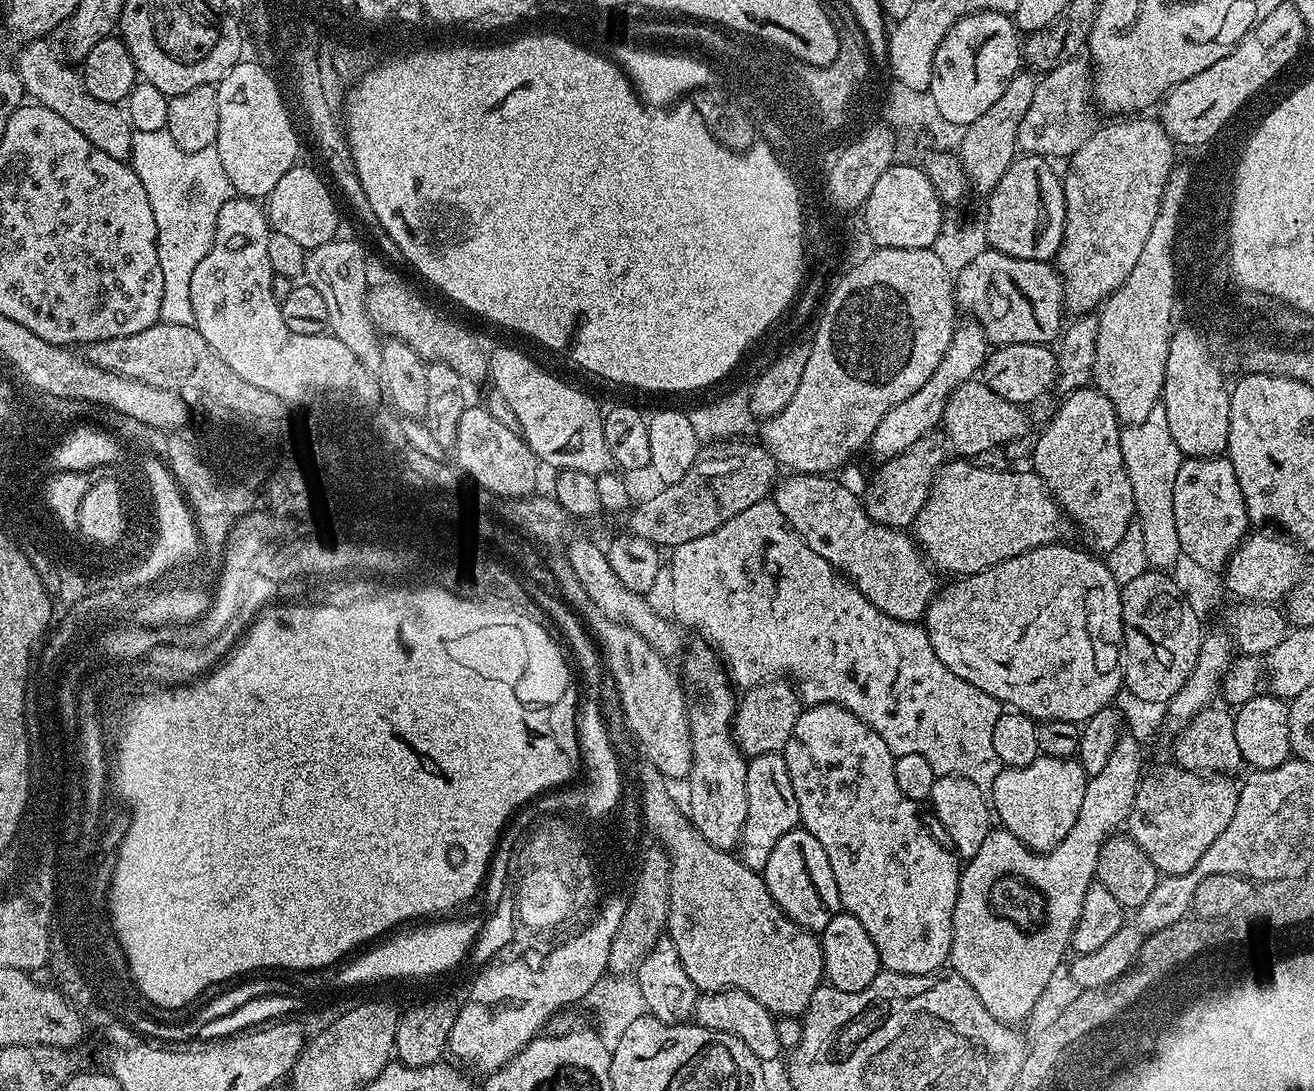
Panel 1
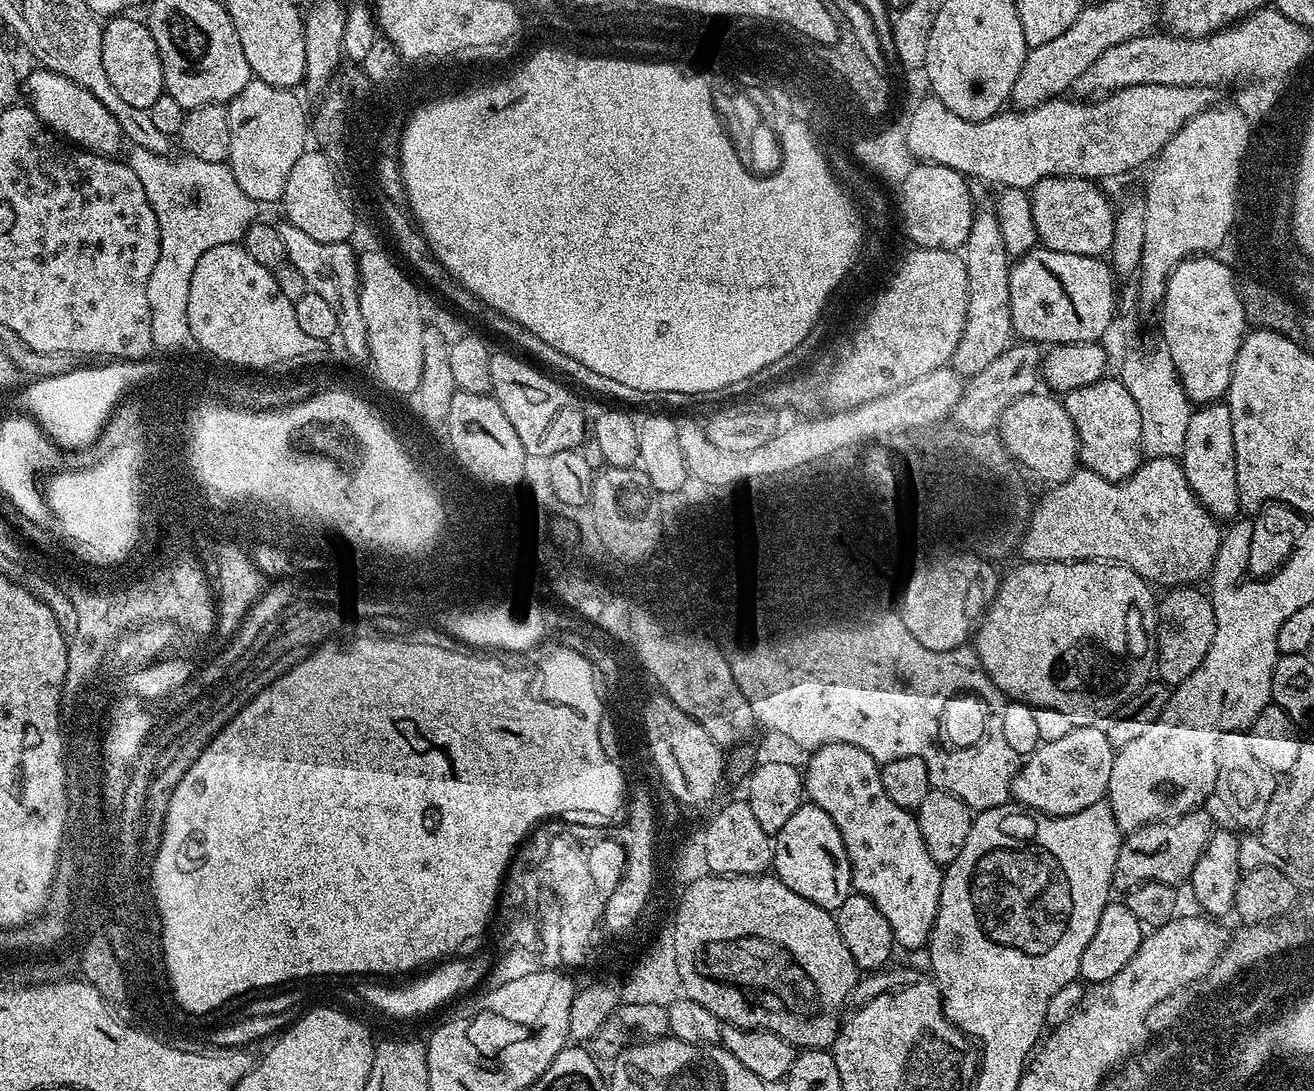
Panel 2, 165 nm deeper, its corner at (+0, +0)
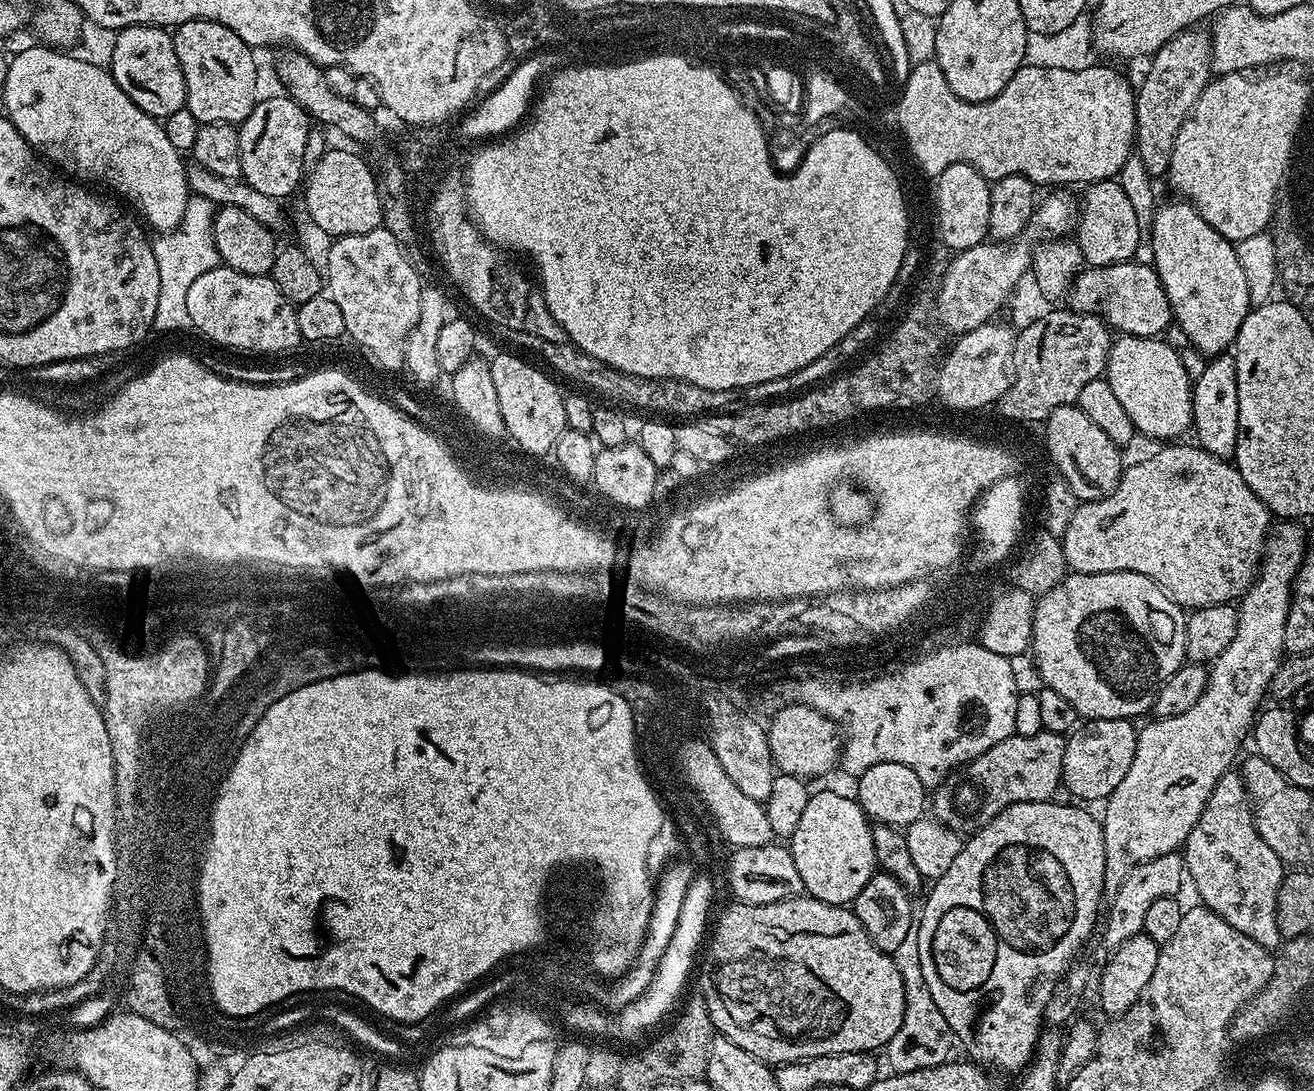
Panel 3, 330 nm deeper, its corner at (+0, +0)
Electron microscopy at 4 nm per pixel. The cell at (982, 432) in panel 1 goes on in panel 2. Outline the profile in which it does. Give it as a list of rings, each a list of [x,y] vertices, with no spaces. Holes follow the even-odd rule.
[[[1043,391],[1027,392],[1025,396],[1006,406],[998,425],[999,439],[1005,448],[1009,448],[1014,459],[1031,468],[1039,479],[1048,480],[1049,485],[1061,484],[1077,470],[1080,443],[1074,422],[1064,409],[1063,399]]]

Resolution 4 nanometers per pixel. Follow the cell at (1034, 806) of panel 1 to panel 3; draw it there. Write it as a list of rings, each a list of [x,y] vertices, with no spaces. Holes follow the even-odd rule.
[[[1131,719],[1126,720],[1089,720],[1081,723],[1065,739],[1064,742],[1064,757],[1062,758],[1062,784],[1068,792],[1080,802],[1088,802],[1084,800],[1100,800],[1099,802],[1107,801],[1110,793],[1118,786],[1118,782],[1122,782],[1122,778],[1126,776],[1126,770],[1130,768],[1130,762],[1134,756],[1136,749],[1136,737],[1138,728]]]

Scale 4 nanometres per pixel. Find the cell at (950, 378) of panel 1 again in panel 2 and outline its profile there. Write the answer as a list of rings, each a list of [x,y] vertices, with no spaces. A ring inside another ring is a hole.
[[[984,186],[972,188],[972,225],[968,240],[963,247],[964,265],[968,274],[968,305],[966,326],[950,361],[956,372],[971,378],[986,370],[998,354],[1002,354],[1013,343],[1012,303],[1010,302],[1010,257],[1006,242],[1002,238],[1002,226],[996,216],[993,197]]]

